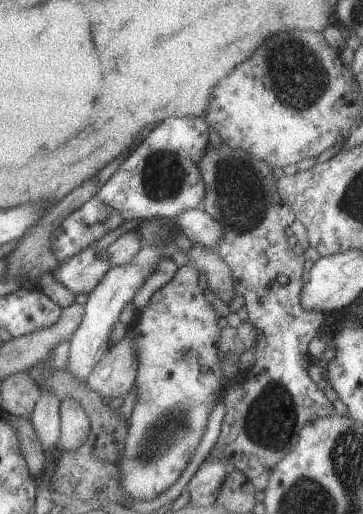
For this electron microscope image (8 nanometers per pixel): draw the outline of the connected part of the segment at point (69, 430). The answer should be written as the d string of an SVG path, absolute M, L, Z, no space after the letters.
M61 399L59 407L60 437L58 446L63 451L73 451L87 438L90 420L83 407L75 400Z

